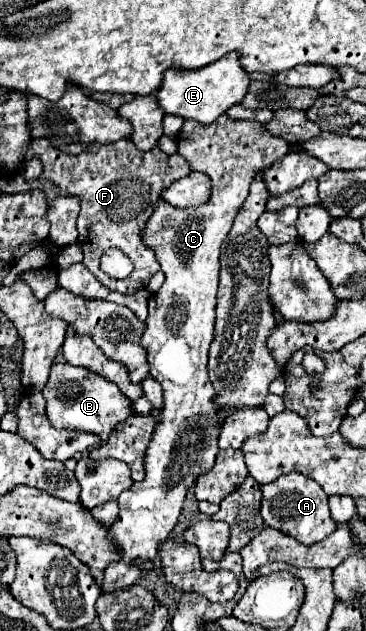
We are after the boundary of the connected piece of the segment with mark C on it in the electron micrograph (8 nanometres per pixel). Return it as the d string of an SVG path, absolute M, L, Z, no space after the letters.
M227 115L219 117L215 125L203 125L199 121L185 120L179 131L179 153L191 163L195 171L203 171L209 175L213 193L211 199L199 207L187 207L177 209L169 205L167 201L159 201L155 207L155 213L147 221L143 229L143 241L155 251L157 261L161 265L161 271L165 273L165 283L157 293L149 299L149 317L147 317L147 329L141 337L141 345L147 349L147 361L151 367L153 379L157 379L163 387L163 411L155 425L153 439L145 451L145 479L139 483L133 483L129 491L123 491L119 495L119 517L111 525L111 533L119 543L121 549L121 561L111 563L105 569L103 579L103 593L113 593L117 589L125 589L129 585L135 585L143 571L139 571L137 565L131 565L133 559L155 559L157 549L169 533L173 531L177 517L181 513L183 501L191 485L197 481L201 473L207 473L211 465L215 463L215 455L219 451L217 437L221 427L215 425L215 391L207 375L207 355L209 345L213 341L213 327L215 327L215 303L217 303L217 283L219 283L219 247L223 239L227 237L233 219L243 205L243 201L249 195L251 181L259 171L273 165L277 159L281 159L289 151L289 143L283 141L283 137L271 137L263 123L257 121L241 121L231 119Z

